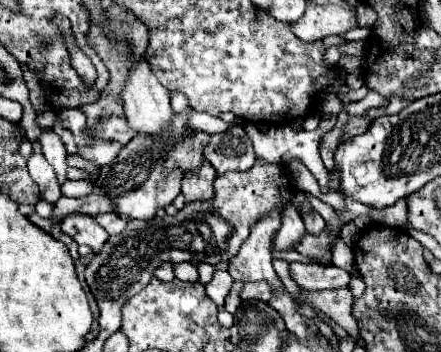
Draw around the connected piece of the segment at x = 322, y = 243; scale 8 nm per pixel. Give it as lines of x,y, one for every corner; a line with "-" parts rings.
325,231
325,233
321,233
319,237
307,233
295,249
297,249
299,253
303,253
303,255
317,257
317,259
321,259
321,261
329,261
329,259
331,259
329,247
331,247
331,235
329,235
329,231

